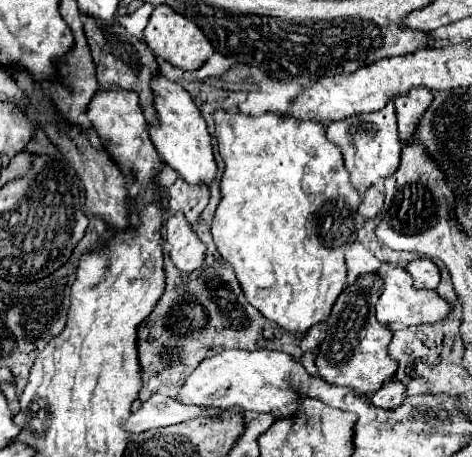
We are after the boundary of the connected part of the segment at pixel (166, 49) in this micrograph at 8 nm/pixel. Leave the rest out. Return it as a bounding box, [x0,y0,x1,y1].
[144,5,214,71]

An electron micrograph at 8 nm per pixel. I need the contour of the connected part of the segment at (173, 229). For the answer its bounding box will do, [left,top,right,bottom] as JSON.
[164,213,206,273]

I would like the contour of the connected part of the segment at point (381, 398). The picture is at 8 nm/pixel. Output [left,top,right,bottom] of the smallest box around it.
[370,379,406,409]

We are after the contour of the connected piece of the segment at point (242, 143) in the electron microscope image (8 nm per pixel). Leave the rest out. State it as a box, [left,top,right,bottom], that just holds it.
[210,111,364,333]

